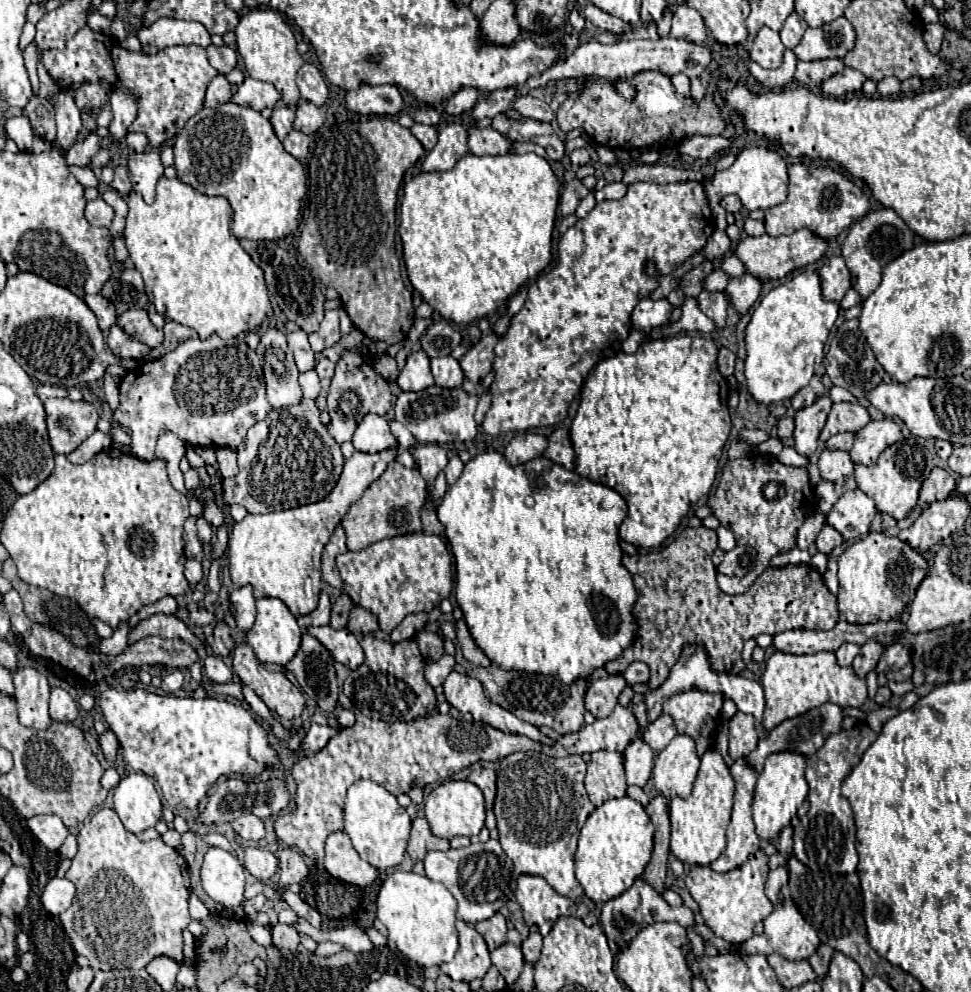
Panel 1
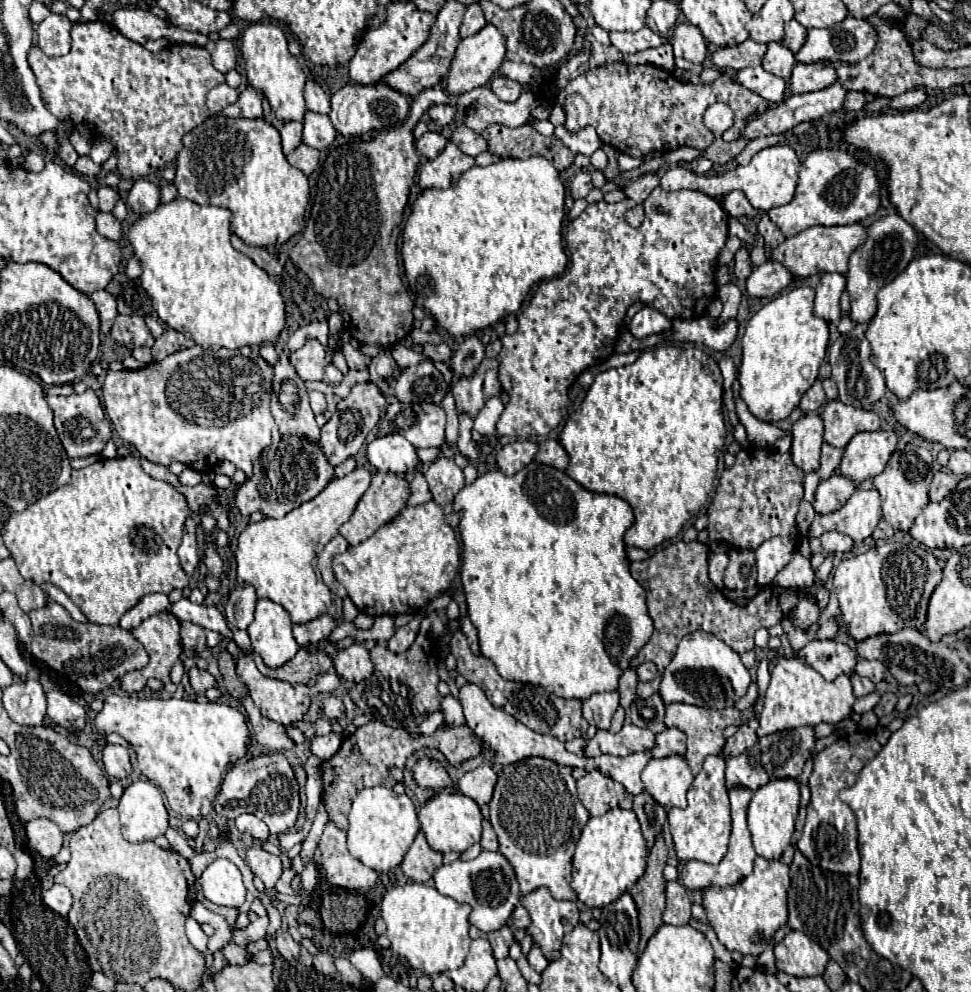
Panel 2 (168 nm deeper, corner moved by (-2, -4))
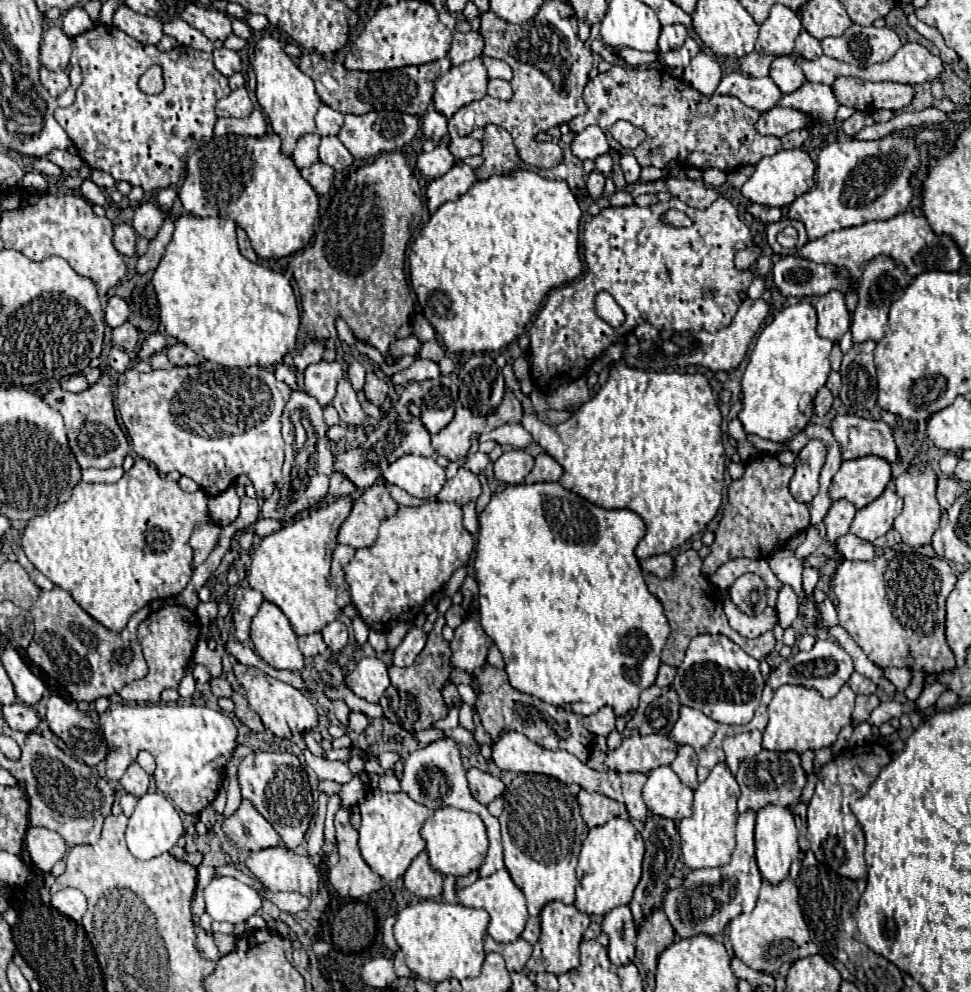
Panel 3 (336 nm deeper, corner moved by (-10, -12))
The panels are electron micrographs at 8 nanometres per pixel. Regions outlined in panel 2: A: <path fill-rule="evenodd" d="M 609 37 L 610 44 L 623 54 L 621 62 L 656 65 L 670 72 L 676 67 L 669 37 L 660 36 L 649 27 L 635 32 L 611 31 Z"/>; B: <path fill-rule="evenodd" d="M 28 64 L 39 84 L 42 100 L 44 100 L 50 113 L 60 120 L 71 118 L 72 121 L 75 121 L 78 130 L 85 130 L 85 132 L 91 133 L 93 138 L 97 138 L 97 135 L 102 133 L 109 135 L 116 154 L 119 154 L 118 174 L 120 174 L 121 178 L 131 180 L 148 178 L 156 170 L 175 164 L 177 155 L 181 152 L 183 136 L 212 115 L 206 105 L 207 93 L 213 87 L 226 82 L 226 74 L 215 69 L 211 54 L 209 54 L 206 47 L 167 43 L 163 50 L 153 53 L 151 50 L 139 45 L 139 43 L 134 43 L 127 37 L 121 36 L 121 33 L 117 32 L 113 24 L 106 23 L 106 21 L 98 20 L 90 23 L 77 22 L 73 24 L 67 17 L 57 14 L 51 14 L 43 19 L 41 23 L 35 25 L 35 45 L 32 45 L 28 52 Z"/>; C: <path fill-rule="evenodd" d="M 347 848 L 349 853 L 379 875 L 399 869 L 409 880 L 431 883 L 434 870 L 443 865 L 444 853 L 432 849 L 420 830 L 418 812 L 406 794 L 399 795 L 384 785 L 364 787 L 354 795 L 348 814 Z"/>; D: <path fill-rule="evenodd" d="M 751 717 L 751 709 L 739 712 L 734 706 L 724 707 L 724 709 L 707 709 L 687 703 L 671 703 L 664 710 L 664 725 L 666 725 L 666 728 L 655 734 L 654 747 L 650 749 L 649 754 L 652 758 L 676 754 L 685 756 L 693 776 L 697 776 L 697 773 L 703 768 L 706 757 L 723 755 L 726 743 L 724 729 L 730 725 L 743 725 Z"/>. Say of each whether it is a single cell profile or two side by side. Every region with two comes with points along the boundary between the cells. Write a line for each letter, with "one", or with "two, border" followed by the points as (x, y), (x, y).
A: two, border (668, 42), (662, 42), (638, 52), (623, 54)
B: two, border (74, 24), (70, 29), (70, 48), (64, 54), (51, 56), (35, 45)
C: two, border (419, 829), (404, 854), (399, 868)
D: two, border (666, 727), (674, 726), (685, 735), (684, 755)

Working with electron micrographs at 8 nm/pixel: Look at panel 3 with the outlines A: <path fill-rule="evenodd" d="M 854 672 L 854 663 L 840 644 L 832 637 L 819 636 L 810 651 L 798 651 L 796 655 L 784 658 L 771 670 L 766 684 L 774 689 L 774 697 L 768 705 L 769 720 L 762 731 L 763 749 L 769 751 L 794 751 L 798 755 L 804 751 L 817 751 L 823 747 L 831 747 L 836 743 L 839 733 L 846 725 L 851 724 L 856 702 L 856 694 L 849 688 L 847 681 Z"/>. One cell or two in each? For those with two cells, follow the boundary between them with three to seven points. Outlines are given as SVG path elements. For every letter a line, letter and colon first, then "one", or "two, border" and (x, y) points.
A: two, border (846, 684), (829, 698), (821, 695), (814, 688), (797, 684), (782, 684), (774, 690)

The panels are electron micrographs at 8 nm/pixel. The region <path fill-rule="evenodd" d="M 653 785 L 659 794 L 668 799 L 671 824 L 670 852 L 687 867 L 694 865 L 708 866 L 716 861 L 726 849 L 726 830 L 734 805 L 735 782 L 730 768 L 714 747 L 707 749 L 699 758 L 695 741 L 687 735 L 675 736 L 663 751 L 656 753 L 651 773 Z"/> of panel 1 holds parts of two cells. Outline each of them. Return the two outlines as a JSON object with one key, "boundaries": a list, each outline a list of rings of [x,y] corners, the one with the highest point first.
{"boundaries":[[[[677,734],[663,751],[656,753],[650,777],[655,789],[668,800],[689,797],[700,761],[695,741]]],[[[714,747],[701,756],[691,795],[668,800],[671,824],[670,852],[687,867],[708,866],[726,849],[726,830],[734,805],[735,782],[730,768]]]]}

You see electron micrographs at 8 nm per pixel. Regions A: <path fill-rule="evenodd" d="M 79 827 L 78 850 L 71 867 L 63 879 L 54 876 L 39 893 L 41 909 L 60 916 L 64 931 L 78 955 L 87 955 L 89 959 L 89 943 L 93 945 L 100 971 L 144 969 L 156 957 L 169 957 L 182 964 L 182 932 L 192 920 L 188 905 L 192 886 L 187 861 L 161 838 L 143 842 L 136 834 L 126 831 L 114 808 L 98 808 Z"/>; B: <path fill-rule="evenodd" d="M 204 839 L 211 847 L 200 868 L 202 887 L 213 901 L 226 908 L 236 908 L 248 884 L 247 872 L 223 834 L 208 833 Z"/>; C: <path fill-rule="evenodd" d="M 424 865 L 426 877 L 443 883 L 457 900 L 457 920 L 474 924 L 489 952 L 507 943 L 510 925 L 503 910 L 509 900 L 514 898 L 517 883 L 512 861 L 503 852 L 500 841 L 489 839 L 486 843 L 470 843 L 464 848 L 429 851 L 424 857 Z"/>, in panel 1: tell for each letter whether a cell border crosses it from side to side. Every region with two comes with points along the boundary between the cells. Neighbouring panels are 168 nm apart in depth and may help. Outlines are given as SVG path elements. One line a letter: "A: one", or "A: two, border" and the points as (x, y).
A: two, border (64, 878), (75, 887), (75, 894), (70, 905), (59, 915)
B: two, border (211, 846), (223, 848), (235, 856)
C: two, border (502, 911), (495, 912), (489, 918), (474, 924)

